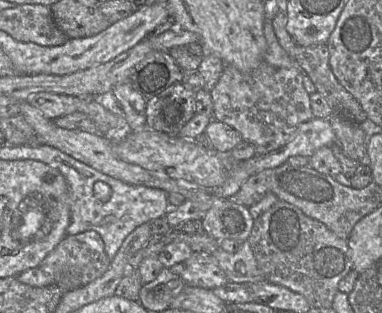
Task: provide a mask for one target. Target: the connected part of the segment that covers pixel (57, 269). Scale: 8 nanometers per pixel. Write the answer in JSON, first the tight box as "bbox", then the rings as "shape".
{"bbox":[16,231,110,291],"shape":[[[86,231],[66,235],[37,267],[28,269],[16,277],[21,283],[29,286],[47,287],[57,284],[71,291],[102,276],[108,270],[110,263],[100,235],[96,231]]]}

